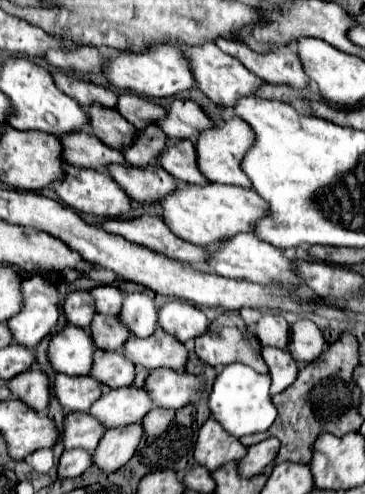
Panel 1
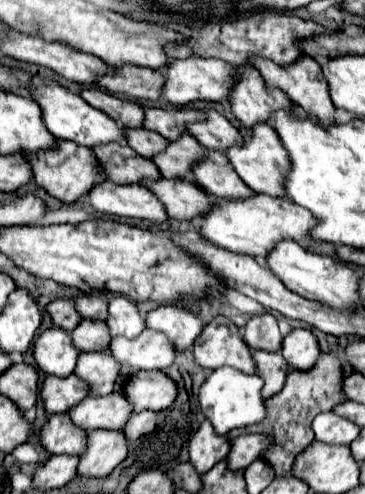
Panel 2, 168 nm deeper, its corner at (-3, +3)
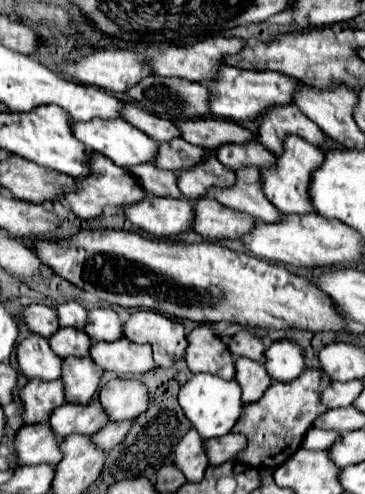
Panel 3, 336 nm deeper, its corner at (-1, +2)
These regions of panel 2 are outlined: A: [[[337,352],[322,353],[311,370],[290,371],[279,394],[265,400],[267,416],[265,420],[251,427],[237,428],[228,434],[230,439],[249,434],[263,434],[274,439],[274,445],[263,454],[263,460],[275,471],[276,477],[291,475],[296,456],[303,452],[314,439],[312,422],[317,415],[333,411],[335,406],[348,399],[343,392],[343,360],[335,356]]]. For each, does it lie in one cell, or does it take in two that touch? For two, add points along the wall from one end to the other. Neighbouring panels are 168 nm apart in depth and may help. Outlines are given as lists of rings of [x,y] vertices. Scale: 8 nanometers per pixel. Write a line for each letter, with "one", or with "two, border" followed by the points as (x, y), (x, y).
A: one

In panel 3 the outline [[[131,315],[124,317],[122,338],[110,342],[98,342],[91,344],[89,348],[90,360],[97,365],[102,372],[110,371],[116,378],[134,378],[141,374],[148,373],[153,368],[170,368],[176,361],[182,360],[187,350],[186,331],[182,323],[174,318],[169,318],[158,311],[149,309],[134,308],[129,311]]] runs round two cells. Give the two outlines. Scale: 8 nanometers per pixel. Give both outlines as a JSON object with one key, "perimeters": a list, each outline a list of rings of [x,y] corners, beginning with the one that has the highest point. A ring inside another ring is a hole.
{"perimeters":[[[[134,308],[129,313],[131,313],[129,317],[124,317],[122,336],[136,343],[149,343],[152,347],[153,360],[158,368],[170,368],[176,361],[184,358],[188,342],[182,323],[149,309]]],[[[124,337],[91,344],[88,356],[99,370],[110,371],[116,378],[134,378],[157,367],[149,343],[136,343]]]]}

